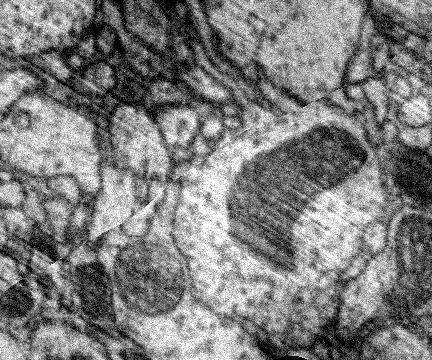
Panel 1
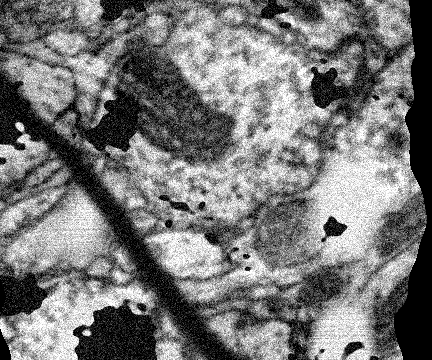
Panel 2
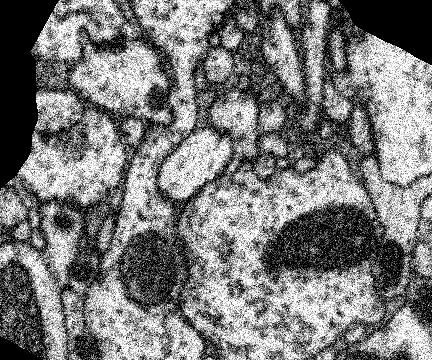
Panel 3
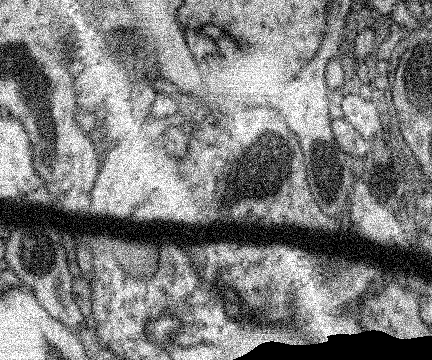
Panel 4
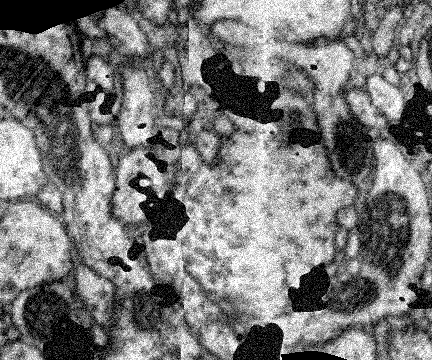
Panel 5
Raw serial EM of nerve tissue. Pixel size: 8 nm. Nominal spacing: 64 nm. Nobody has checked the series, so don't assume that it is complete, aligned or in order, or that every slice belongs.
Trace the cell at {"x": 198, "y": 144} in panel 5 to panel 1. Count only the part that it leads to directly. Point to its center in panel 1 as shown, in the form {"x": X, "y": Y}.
{"x": 179, "y": 124}

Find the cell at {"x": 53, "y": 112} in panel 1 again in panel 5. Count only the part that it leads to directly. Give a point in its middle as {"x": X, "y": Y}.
{"x": 1, "y": 162}

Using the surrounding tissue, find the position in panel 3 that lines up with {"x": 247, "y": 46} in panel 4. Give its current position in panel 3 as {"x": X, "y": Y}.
{"x": 377, "y": 130}

